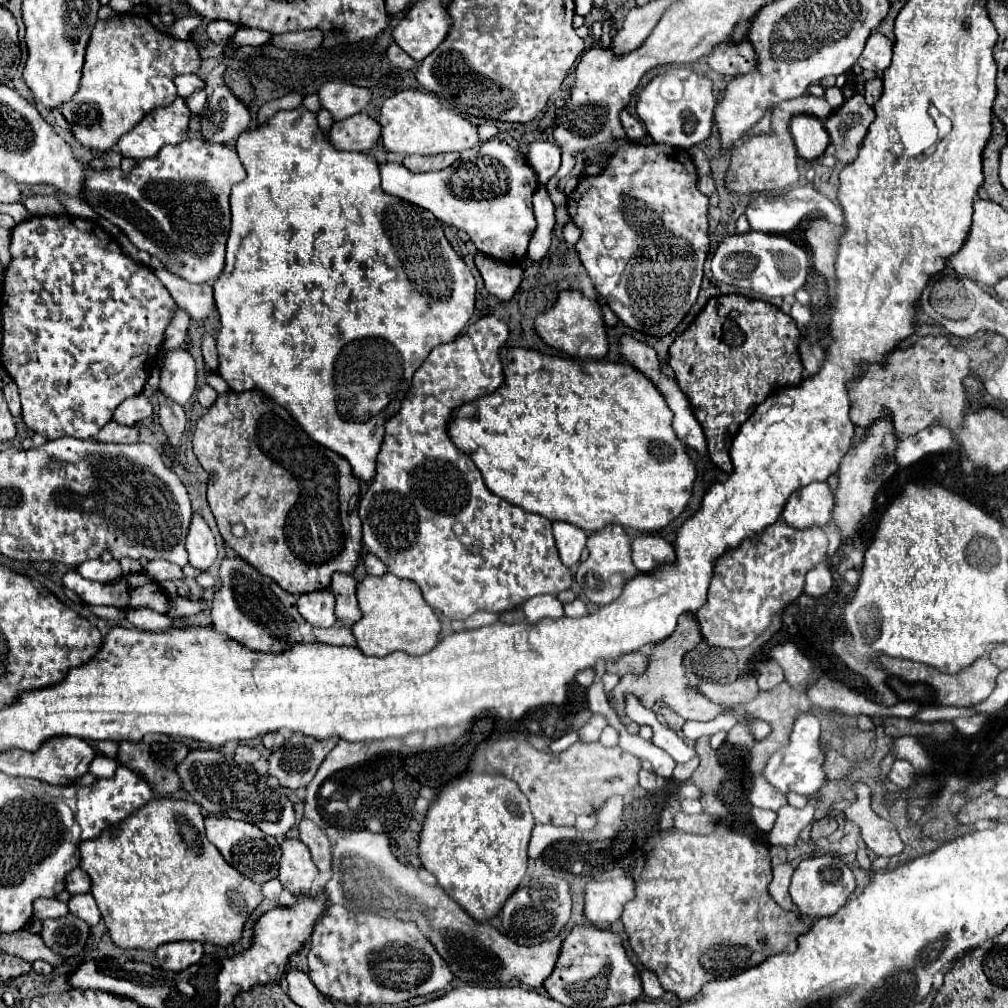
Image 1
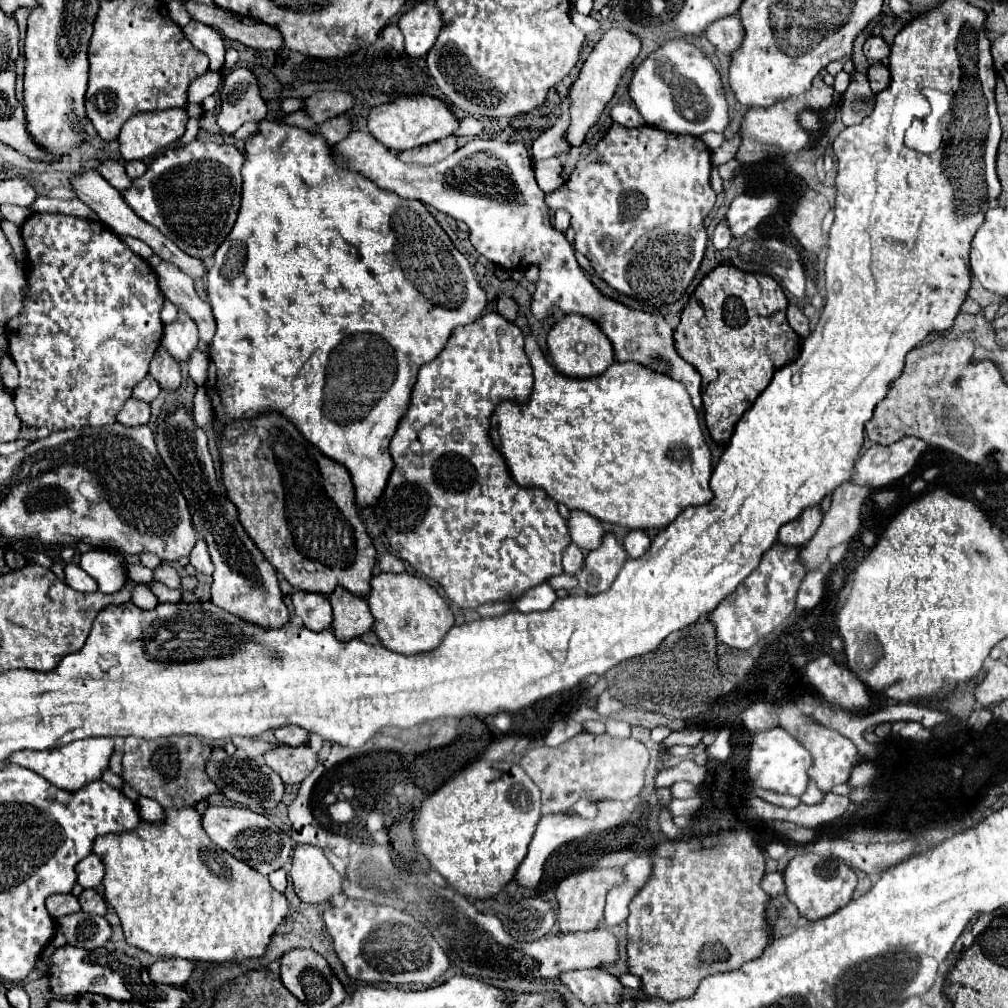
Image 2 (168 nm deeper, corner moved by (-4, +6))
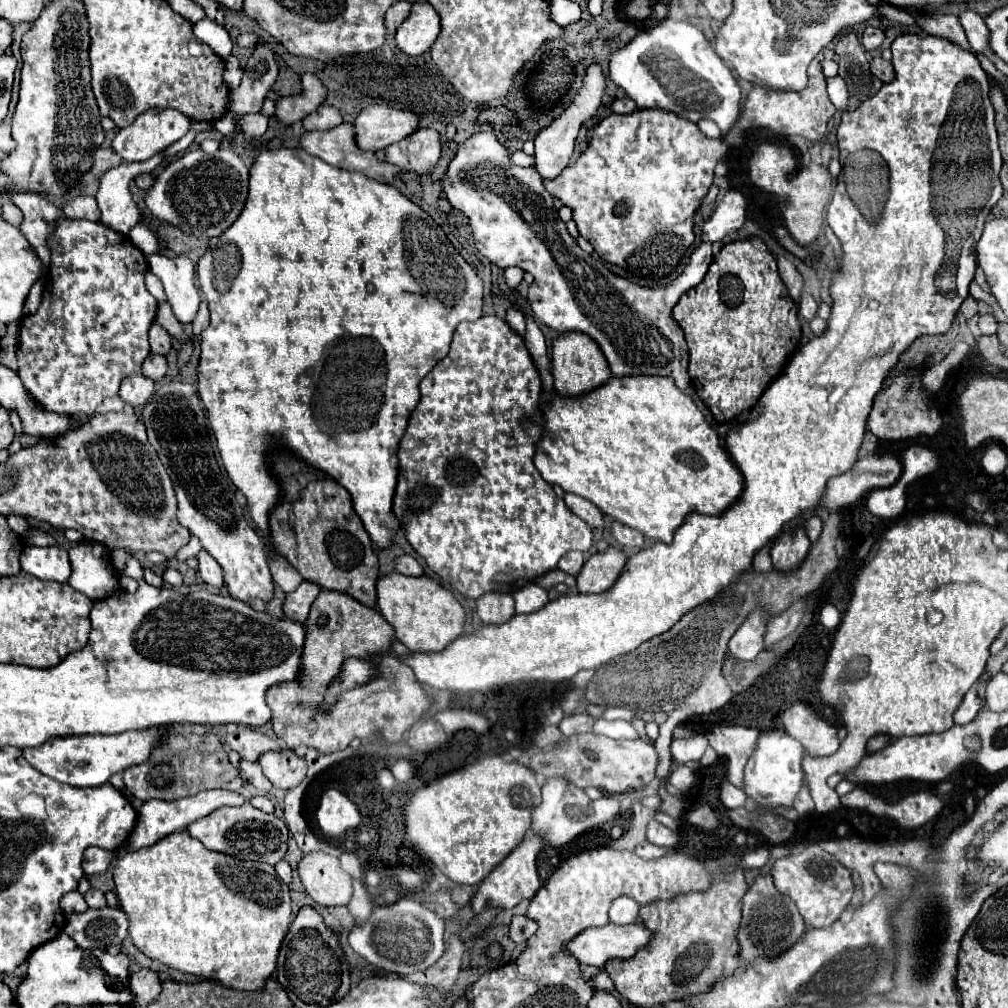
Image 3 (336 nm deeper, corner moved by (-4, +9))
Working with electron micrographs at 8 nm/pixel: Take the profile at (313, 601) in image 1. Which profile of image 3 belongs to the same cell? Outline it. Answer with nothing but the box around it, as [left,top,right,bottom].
[282,582,320,624]

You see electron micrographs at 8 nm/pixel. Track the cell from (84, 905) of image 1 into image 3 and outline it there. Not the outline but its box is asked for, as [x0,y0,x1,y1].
[84,888,106,908]

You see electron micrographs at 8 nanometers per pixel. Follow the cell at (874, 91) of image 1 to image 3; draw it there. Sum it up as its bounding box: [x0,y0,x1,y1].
[870,56,896,82]

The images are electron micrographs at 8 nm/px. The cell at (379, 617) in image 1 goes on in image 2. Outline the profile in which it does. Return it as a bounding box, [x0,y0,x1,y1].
[368,573,454,655]

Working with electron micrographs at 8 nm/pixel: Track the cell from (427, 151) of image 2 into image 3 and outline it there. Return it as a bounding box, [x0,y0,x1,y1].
[386,126,442,176]

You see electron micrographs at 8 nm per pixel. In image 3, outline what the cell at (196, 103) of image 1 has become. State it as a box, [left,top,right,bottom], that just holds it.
[98,154,162,234]

